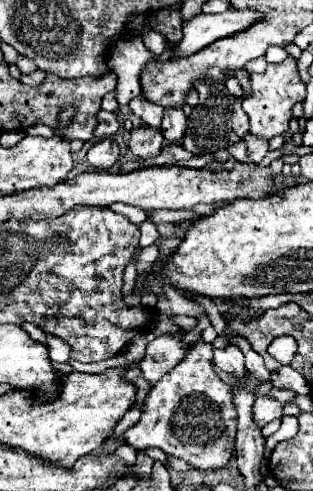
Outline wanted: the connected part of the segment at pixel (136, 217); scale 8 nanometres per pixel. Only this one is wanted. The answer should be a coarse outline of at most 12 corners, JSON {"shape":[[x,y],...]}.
{"shape":[[123,203],[109,208],[140,225],[147,219],[145,211]]}

